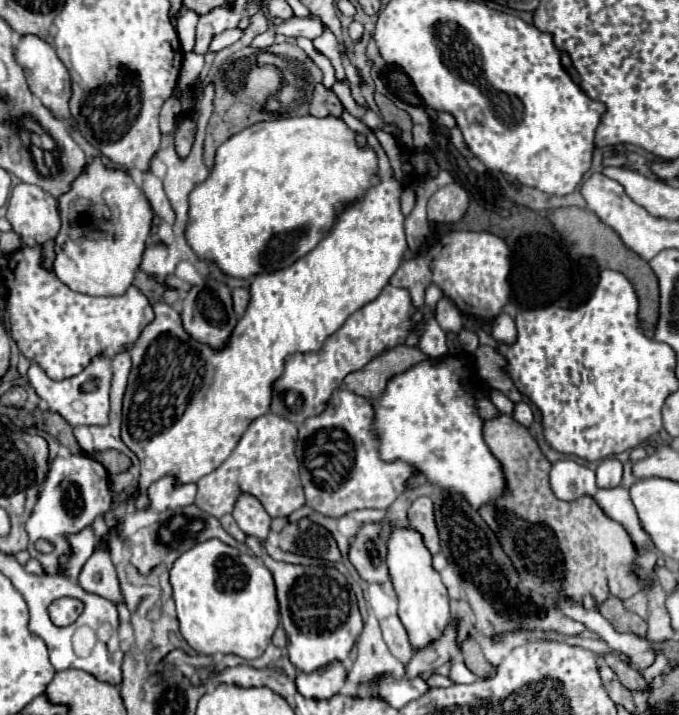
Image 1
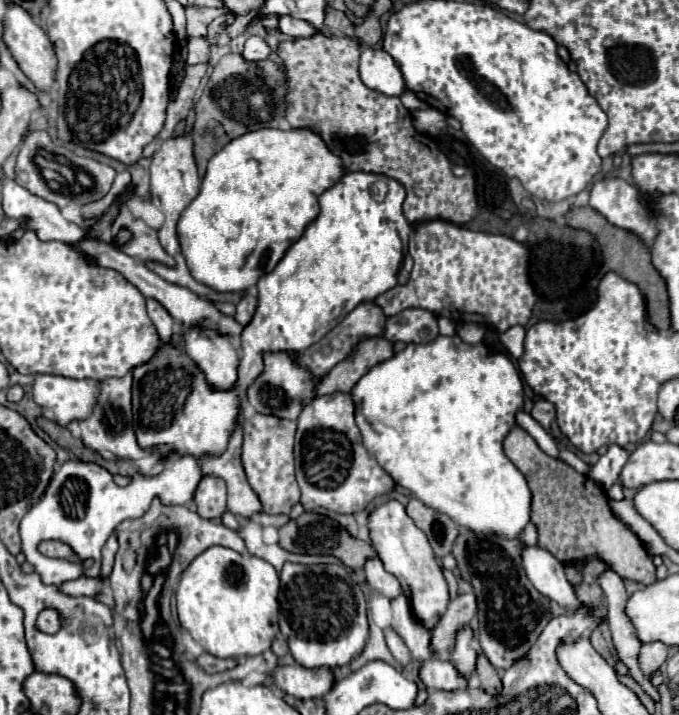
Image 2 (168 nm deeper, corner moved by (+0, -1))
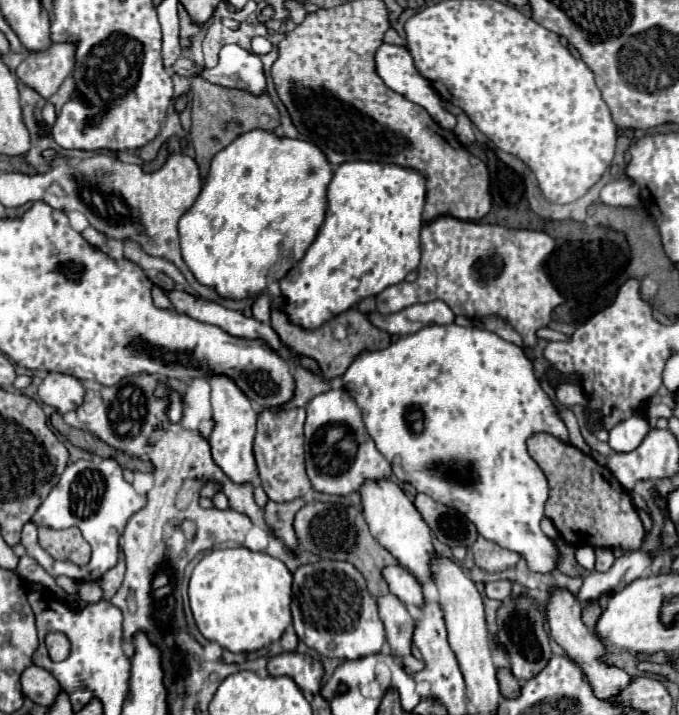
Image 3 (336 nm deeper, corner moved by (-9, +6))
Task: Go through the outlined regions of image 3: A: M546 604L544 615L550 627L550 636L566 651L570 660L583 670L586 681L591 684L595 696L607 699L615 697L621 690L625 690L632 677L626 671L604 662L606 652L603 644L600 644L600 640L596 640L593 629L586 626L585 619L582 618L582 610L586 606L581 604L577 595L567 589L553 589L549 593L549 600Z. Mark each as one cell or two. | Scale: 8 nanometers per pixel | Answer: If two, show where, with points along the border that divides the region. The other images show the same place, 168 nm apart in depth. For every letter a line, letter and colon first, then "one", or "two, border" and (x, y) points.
A: one

